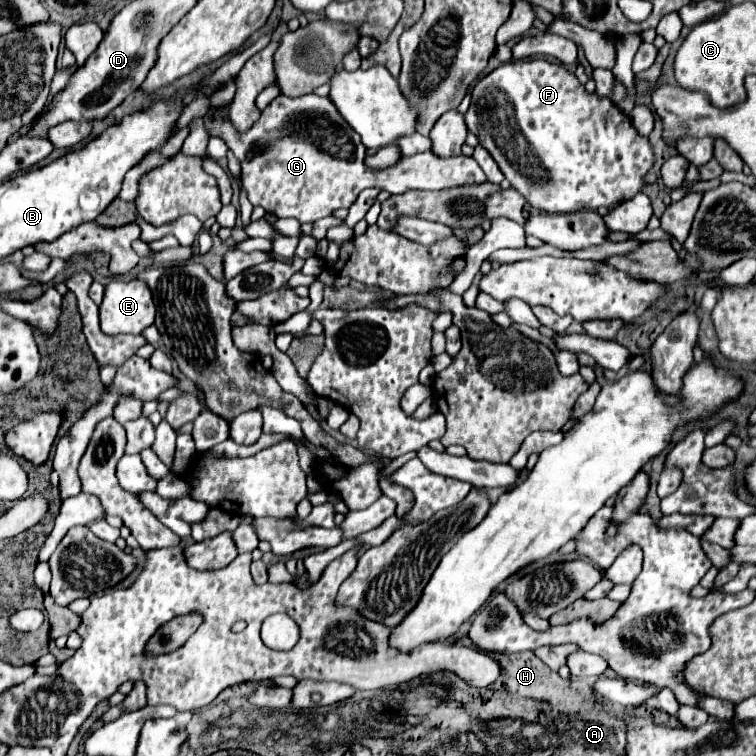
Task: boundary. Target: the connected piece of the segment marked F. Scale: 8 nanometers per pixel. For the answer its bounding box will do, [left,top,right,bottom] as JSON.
[466,59,656,213]

